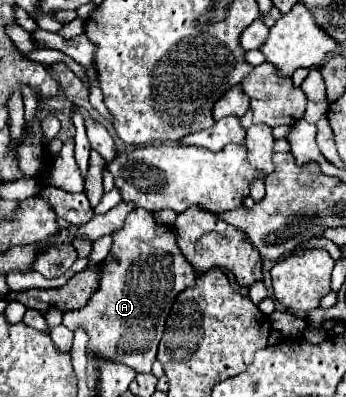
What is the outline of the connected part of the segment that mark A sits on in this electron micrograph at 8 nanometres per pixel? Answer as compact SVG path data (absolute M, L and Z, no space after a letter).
M135 208L127 214L125 226L113 234L113 248L103 262L99 290L85 308L65 312L63 324L69 330L77 326L87 330L87 348L93 358L103 356L127 364L137 374L151 372L171 304L181 290L195 284L195 278L197 272L179 254L173 230L155 224L153 214L145 208Z

